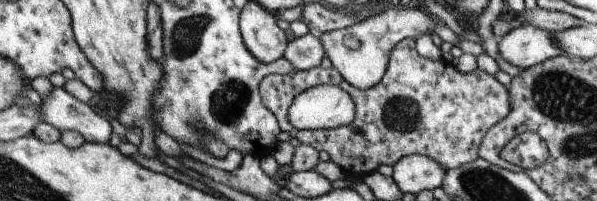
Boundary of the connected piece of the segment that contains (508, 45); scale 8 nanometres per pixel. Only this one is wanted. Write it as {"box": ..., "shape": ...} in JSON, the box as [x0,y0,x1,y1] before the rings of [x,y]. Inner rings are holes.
{"box":[496,25,565,69],"shape":[[[515,25],[496,43],[503,60],[517,68],[526,69],[544,60],[565,55],[558,49],[551,31],[533,25]]]}

